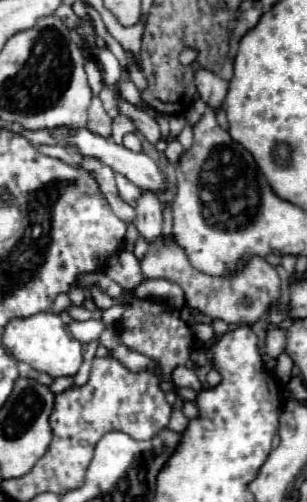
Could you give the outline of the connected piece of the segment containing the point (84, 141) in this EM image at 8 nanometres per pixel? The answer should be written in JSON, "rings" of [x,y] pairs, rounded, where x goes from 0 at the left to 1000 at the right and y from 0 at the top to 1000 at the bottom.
{"rings":[[[55,257],[68,269],[81,269],[107,289],[205,289],[205,293],[225,293],[238,297],[244,305],[257,309],[290,309],[290,313],[316,313],[329,317],[336,325],[349,325],[375,345],[394,345],[407,349],[427,365],[440,365],[459,380],[485,380],[485,384],[518,384],[518,380],[537,380],[544,376],[544,357],[537,357],[537,345],[511,333],[511,325],[479,313],[472,305],[433,305],[420,297],[407,297],[401,289],[381,289],[368,281],[368,273],[322,273],[322,269],[303,269],[290,257],[251,257],[251,261],[218,261],[218,257],[179,257],[179,261],[88,261],[88,257]]]}

